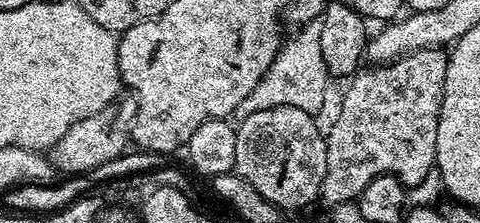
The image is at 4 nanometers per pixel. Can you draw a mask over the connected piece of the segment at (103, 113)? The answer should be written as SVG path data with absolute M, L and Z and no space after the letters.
M127 98L111 103L106 109L98 109L98 113L90 117L82 117L82 121L70 125L70 129L62 133L60 140L47 152L47 157L56 166L57 172L68 177L83 175L98 169L98 165L106 165L106 161L114 161L129 150L136 101L135 98Z

